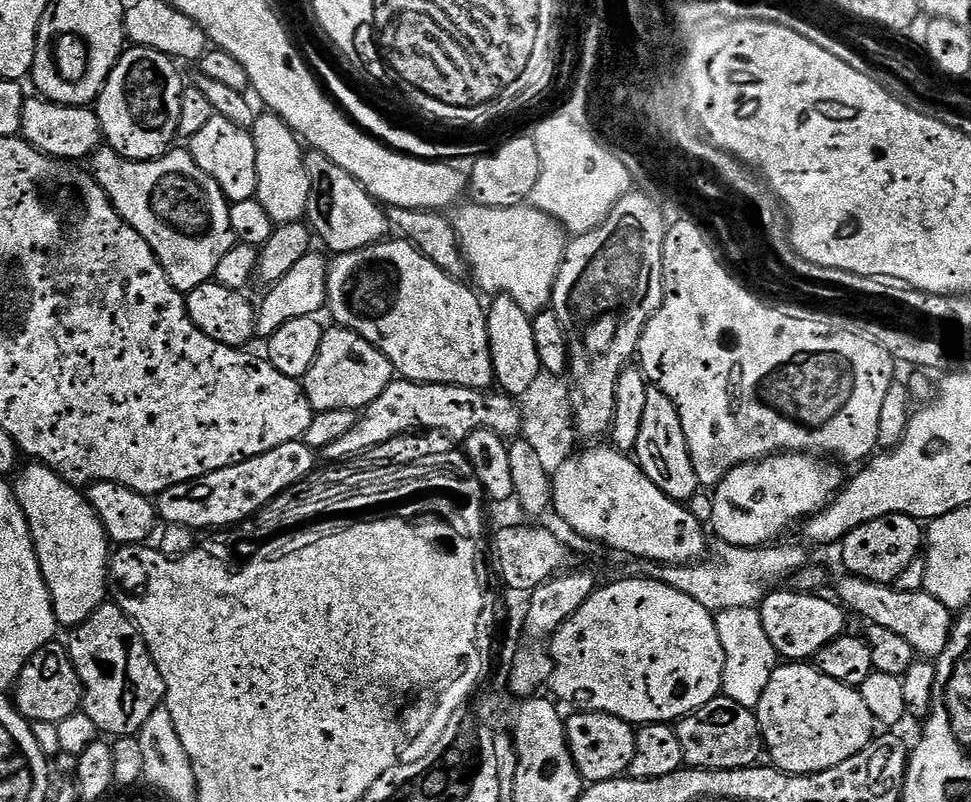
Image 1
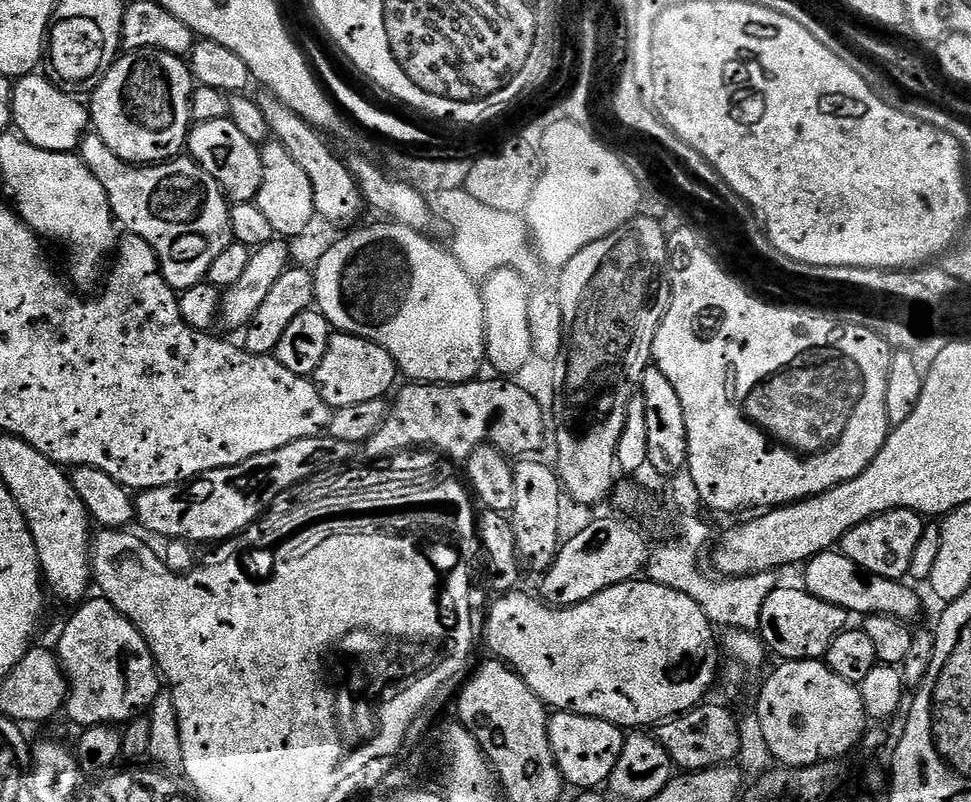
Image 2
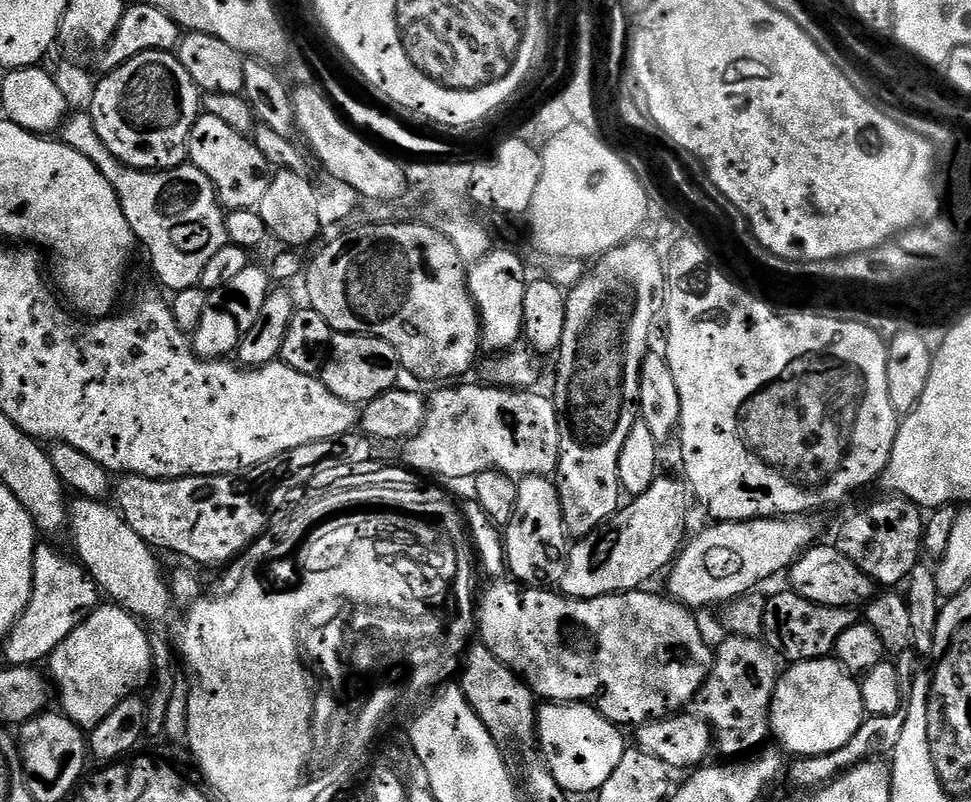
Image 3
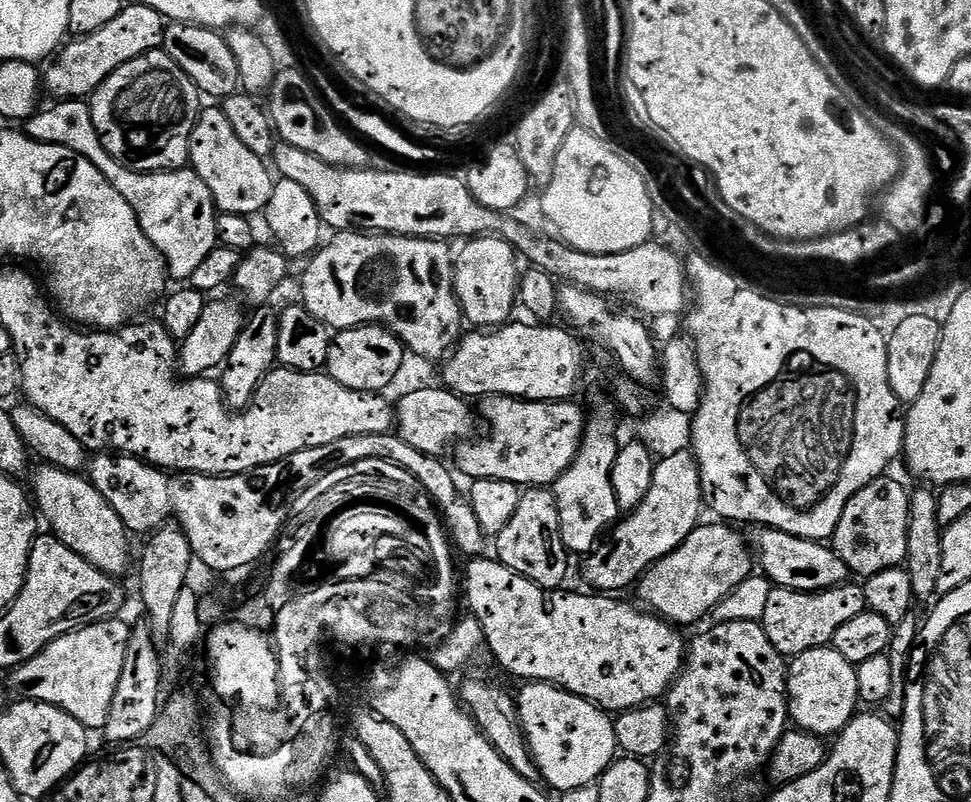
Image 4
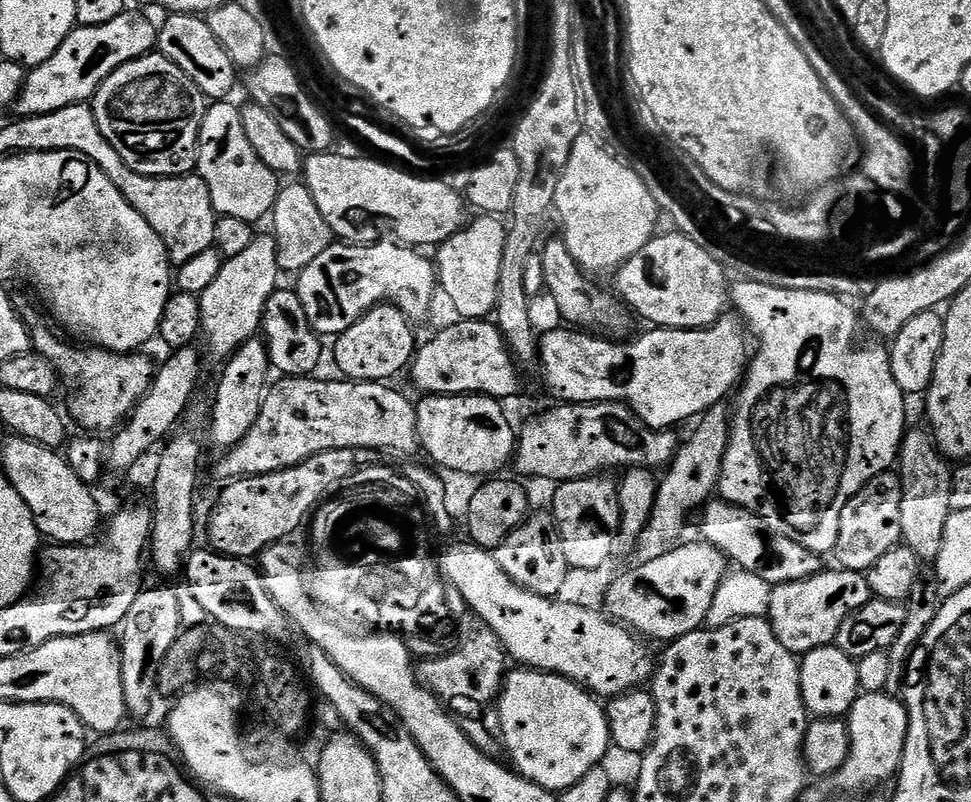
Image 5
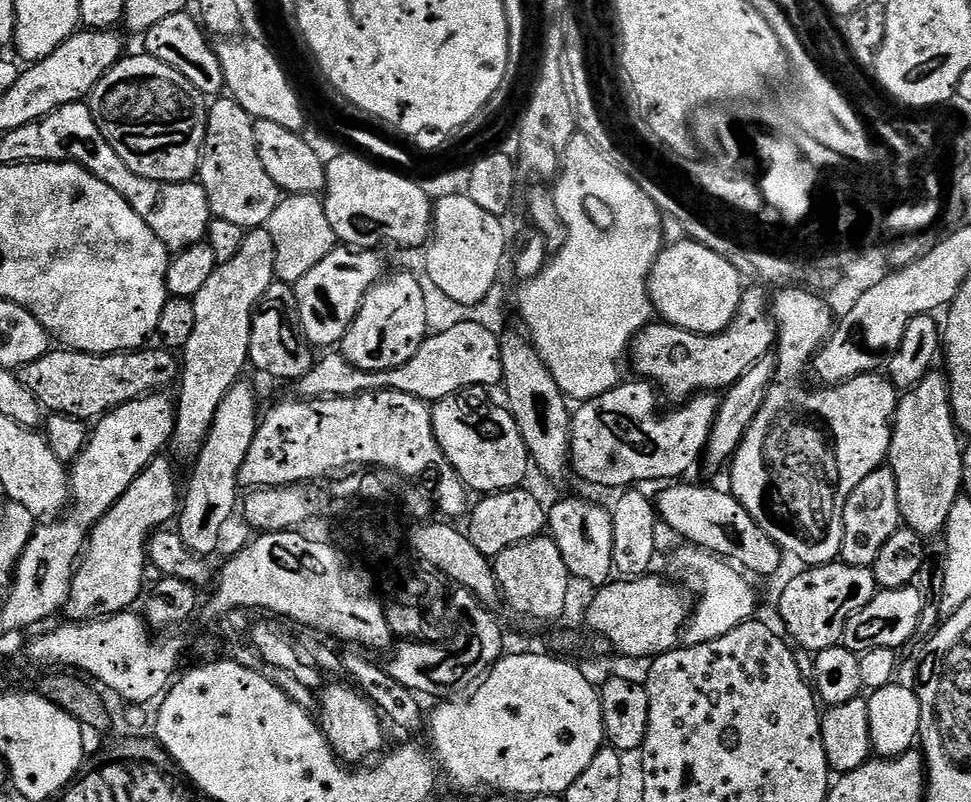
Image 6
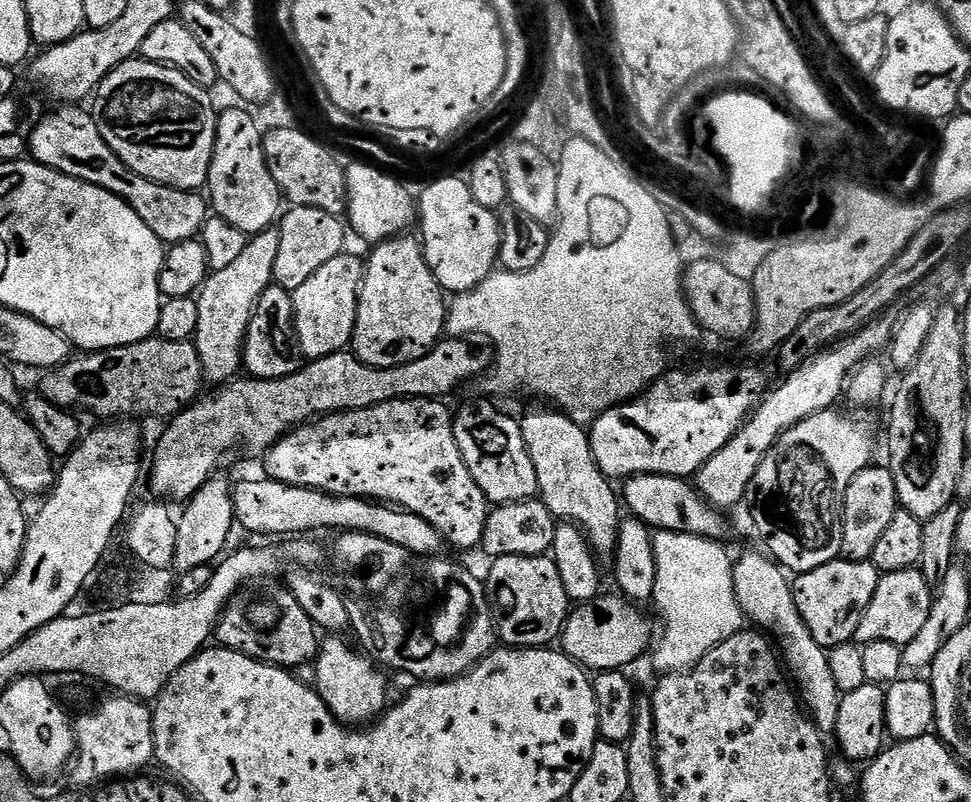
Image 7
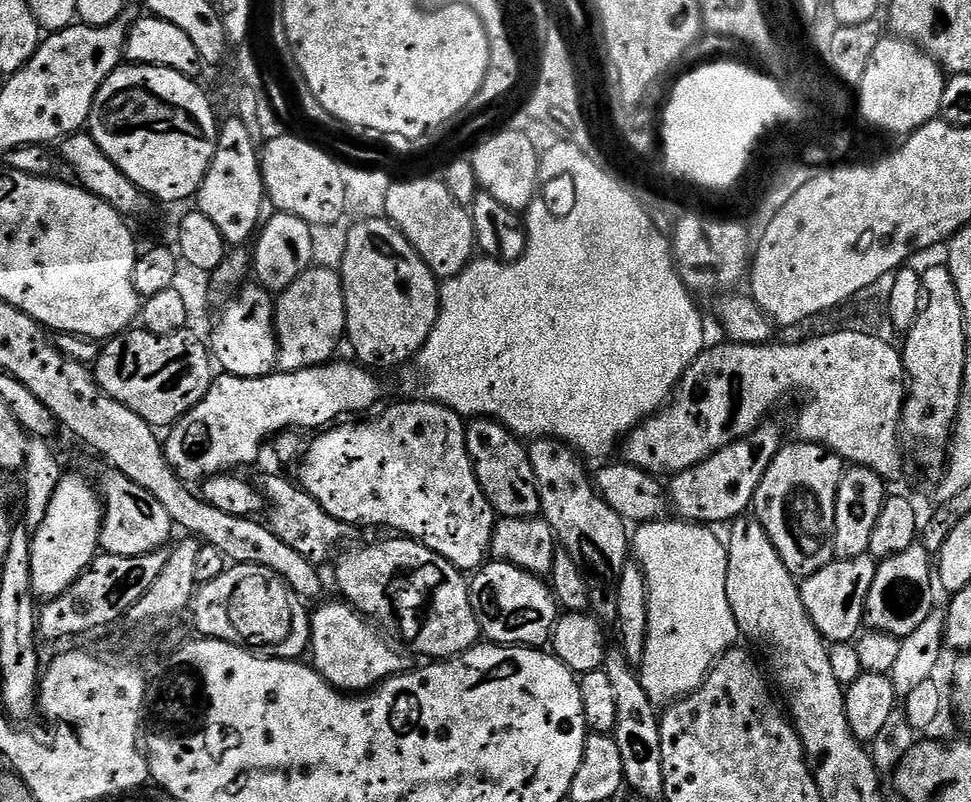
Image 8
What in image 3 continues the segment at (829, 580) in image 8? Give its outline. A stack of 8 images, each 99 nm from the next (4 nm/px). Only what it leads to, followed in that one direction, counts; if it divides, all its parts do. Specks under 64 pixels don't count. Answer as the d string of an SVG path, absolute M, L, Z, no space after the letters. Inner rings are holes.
M785 590L777 596L769 595L764 612L763 639L769 648L776 653L777 657L788 659L788 662L799 662L801 660L822 660L831 657L836 650L836 643L842 634L850 625L857 623L858 616L852 608L831 608L810 602L802 598L797 592Z

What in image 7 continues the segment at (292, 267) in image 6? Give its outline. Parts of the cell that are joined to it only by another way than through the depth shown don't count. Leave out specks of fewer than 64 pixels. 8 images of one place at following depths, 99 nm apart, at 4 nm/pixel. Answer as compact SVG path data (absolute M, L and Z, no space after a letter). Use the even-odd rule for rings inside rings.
M289 207L283 213L278 227L280 241L272 279L281 288L295 290L298 286L302 286L302 282L306 282L306 278L310 278L318 270L322 270L322 266L326 266L326 262L330 262L330 258L339 256L345 251L345 225L342 223L341 217L326 214L326 210Z

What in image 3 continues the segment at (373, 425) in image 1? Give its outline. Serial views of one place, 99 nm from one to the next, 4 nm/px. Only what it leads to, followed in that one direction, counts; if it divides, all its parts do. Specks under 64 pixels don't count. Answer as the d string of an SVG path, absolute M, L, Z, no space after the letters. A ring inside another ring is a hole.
M460 382L457 383L455 386L440 386L437 388L440 388L437 390L436 393L433 394L431 397L430 395L427 397L426 400L426 415L424 418L424 424L422 427L420 427L419 432L415 432L411 437L408 439L405 439L403 441L402 447L404 447L404 460L403 463L407 465L411 471L417 473L417 474L423 474L425 477L428 478L436 478L432 476L441 476L444 480L468 480L471 481L475 476L478 475L480 472L504 472L506 475L511 476L513 478L523 478L526 476L546 476L551 477L553 473L555 473L556 467L558 466L558 462L560 461L560 413L556 411L555 403L551 399L548 400L544 396L539 396L539 391L536 390L521 390L519 388L493 388L491 384L485 384L483 382L475 382L476 384L464 384L468 382Z

